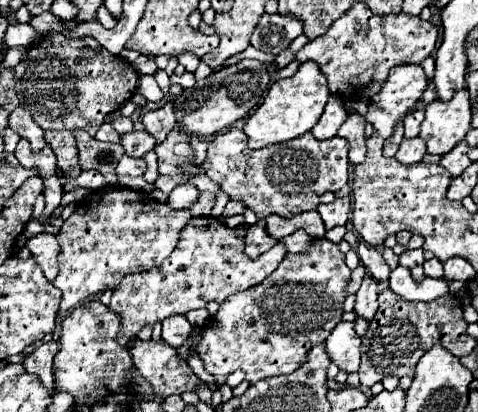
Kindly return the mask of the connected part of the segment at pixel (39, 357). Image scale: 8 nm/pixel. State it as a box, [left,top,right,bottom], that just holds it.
[24,340,58,392]

